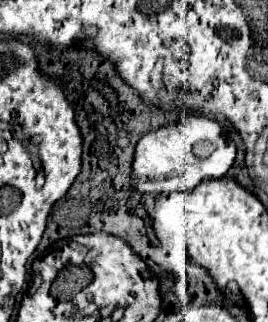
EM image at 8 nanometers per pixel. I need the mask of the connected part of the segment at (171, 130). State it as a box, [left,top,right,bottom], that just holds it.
[131,115,235,193]

